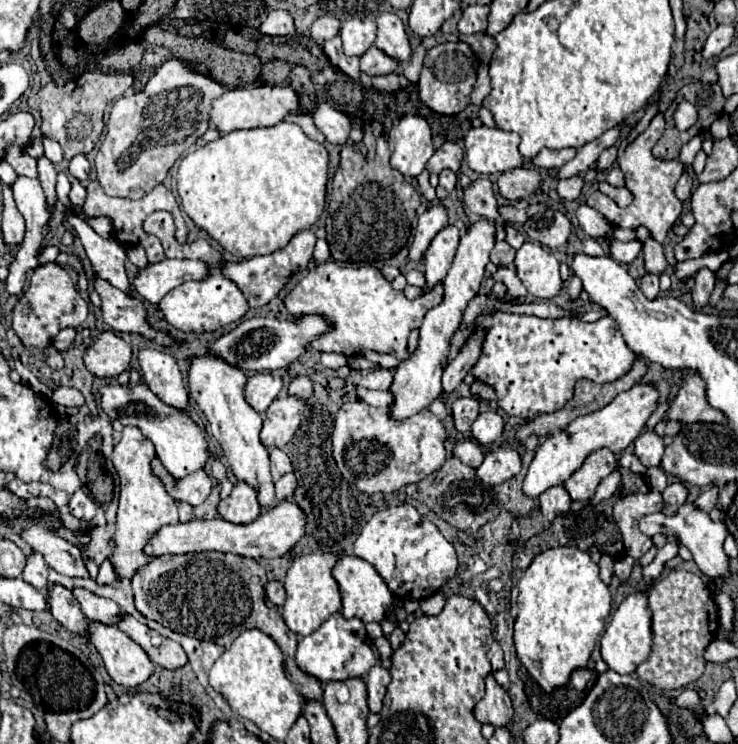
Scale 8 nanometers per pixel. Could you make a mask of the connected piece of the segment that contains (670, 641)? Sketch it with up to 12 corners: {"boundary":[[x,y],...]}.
{"boundary":[[700,576],[652,586],[652,654],[636,674],[664,690],[702,676],[718,630]]}

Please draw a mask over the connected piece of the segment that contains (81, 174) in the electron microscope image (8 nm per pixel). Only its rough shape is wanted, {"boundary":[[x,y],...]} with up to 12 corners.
{"boundary":[[78,154],[70,160],[70,174],[82,184],[90,178],[90,162]]}

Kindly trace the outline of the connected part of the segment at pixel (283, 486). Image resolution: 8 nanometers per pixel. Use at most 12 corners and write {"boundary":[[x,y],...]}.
{"boundary":[[284,474],[276,482],[276,500],[284,502],[296,490],[294,474]]}

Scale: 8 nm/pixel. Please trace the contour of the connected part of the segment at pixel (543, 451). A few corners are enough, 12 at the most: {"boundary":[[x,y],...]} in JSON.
{"boundary":[[654,384],[548,436],[524,478],[536,498],[598,448],[620,456],[658,406]]}

